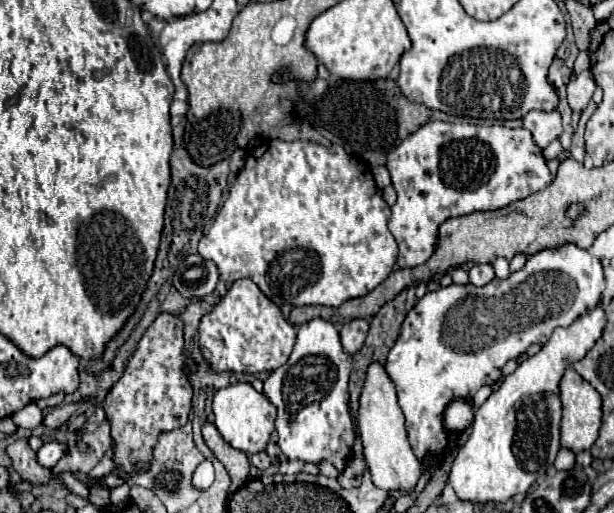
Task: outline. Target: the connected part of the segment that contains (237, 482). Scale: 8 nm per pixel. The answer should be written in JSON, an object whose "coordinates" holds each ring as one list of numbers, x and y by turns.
{"coordinates":[[210,422,202,426,202,436,204,436,206,446,212,450,212,454,222,462,222,466,230,474,232,488,242,488,248,478,248,472,250,472,248,456,244,452,236,452,234,448,230,448,224,442,224,438,216,432,216,426]]}

